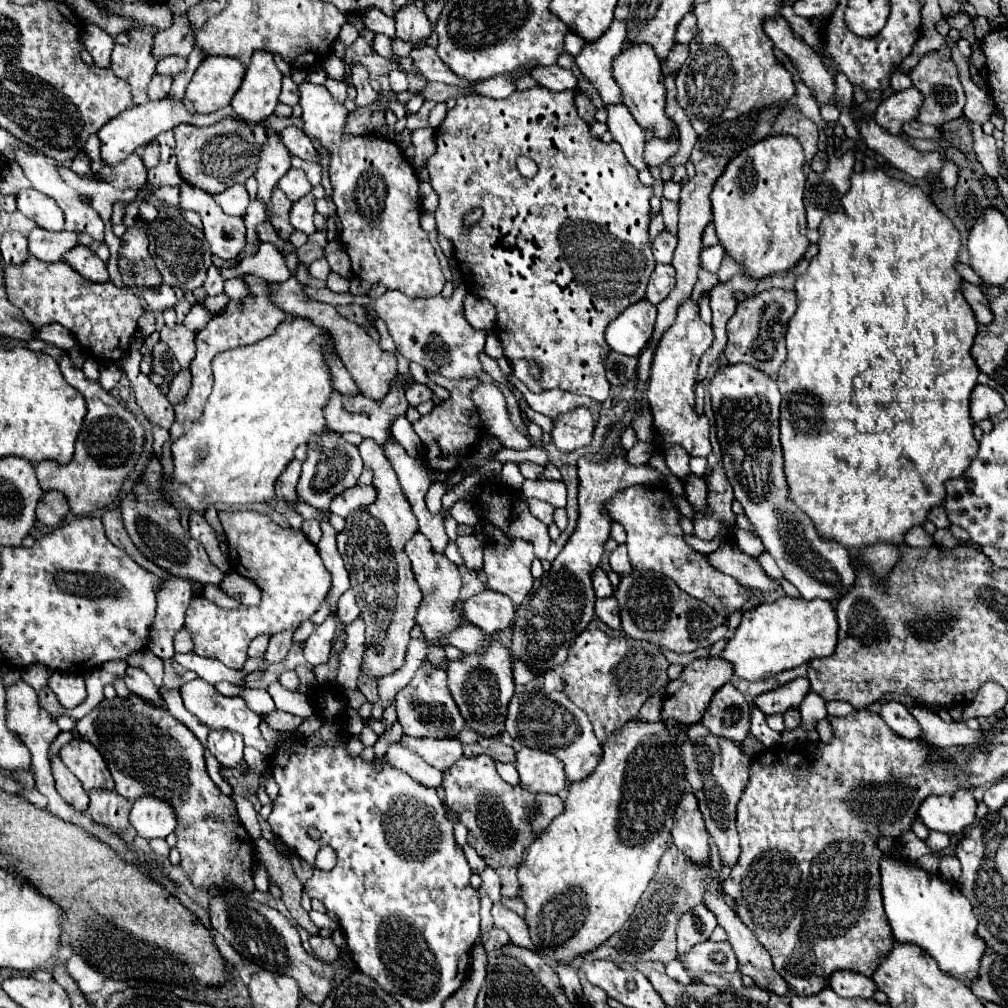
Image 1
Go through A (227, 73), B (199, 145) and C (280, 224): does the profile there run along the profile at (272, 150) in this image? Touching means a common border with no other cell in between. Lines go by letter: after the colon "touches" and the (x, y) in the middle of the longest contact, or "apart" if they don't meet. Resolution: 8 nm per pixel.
A: apart
B: touches (258, 160)
C: touches (272, 192)

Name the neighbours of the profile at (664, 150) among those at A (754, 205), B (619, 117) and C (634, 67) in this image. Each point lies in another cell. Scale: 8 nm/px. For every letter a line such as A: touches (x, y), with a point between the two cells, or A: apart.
A: apart
B: touches (643, 151)
C: touches (663, 140)

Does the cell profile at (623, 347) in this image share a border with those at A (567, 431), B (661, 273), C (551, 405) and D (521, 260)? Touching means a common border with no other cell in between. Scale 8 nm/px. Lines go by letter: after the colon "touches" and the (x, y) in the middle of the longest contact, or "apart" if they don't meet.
A: apart
B: touches (650, 302)
C: apart
D: touches (615, 318)

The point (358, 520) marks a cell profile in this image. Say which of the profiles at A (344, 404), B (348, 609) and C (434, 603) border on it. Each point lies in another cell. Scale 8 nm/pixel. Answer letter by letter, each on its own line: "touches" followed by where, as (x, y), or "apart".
A: touches (374, 441)
B: touches (355, 601)
C: touches (414, 575)

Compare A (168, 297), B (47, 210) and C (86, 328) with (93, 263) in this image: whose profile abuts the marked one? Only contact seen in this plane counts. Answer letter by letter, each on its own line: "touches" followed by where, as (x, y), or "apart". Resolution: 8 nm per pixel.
A: apart
B: apart
C: touches (81, 274)

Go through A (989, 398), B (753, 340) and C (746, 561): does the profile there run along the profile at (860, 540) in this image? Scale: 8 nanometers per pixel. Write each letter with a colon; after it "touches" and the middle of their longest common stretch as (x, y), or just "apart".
A: touches (969, 404)
B: touches (785, 332)
C: apart

